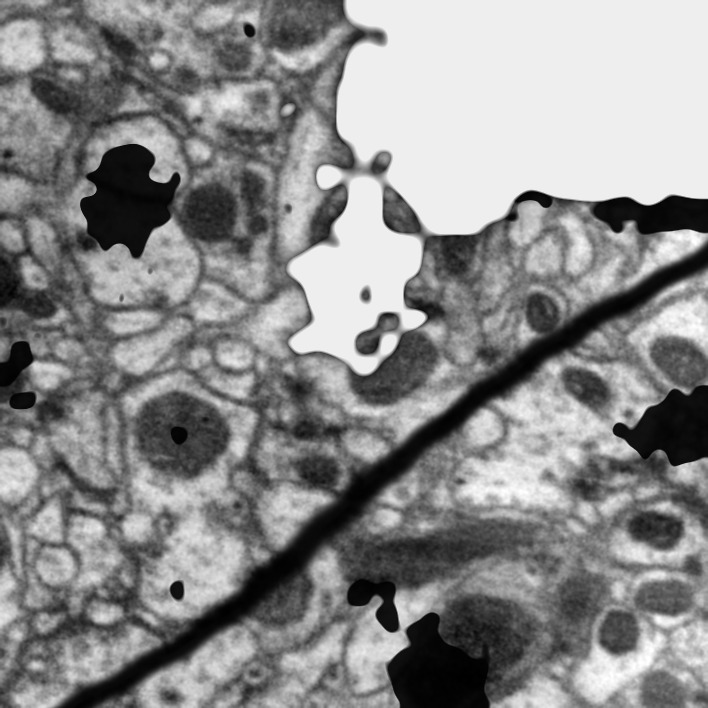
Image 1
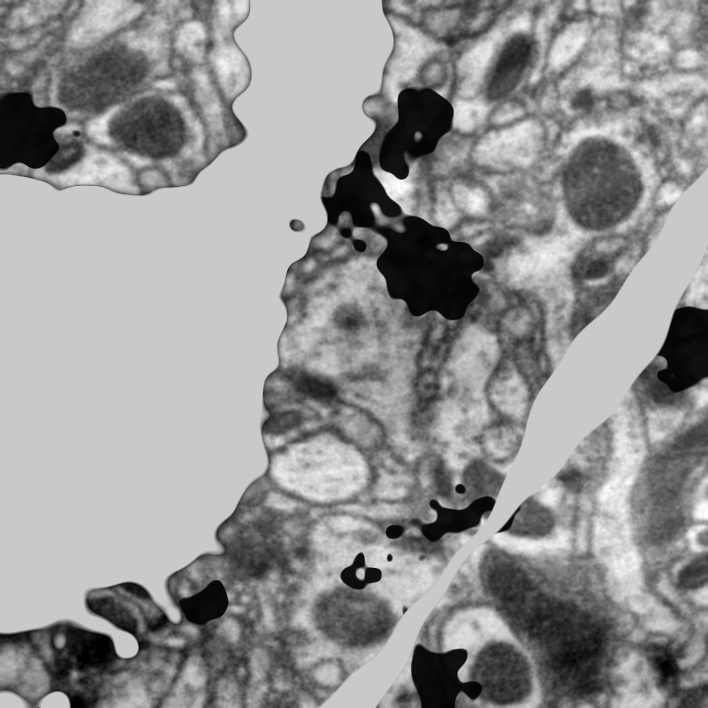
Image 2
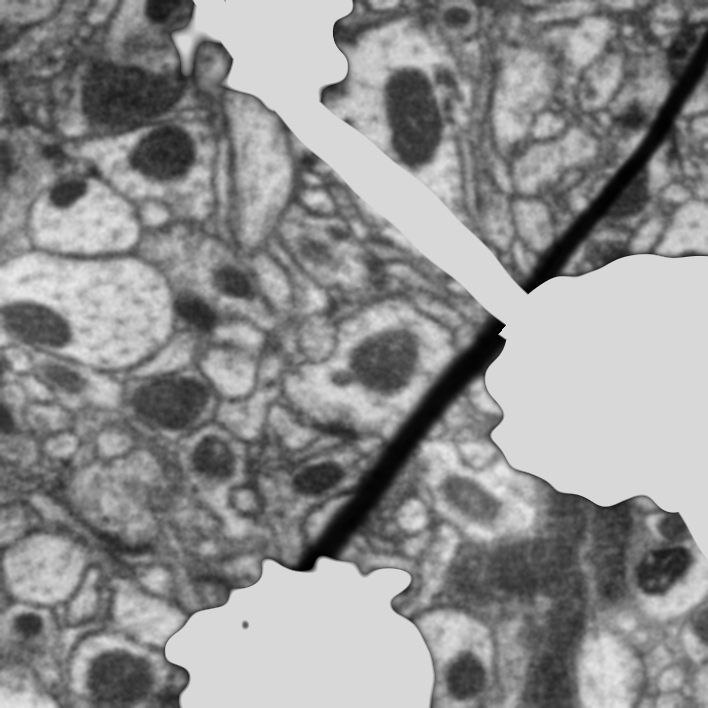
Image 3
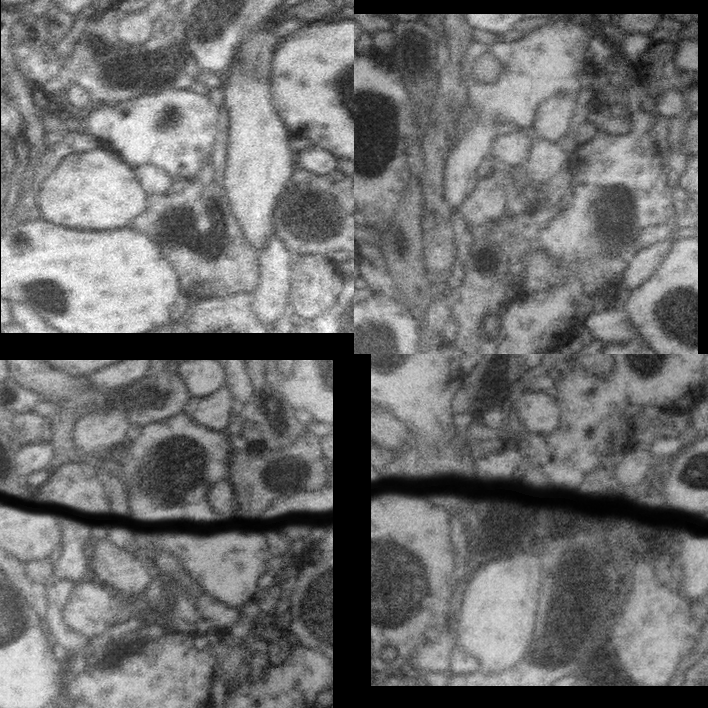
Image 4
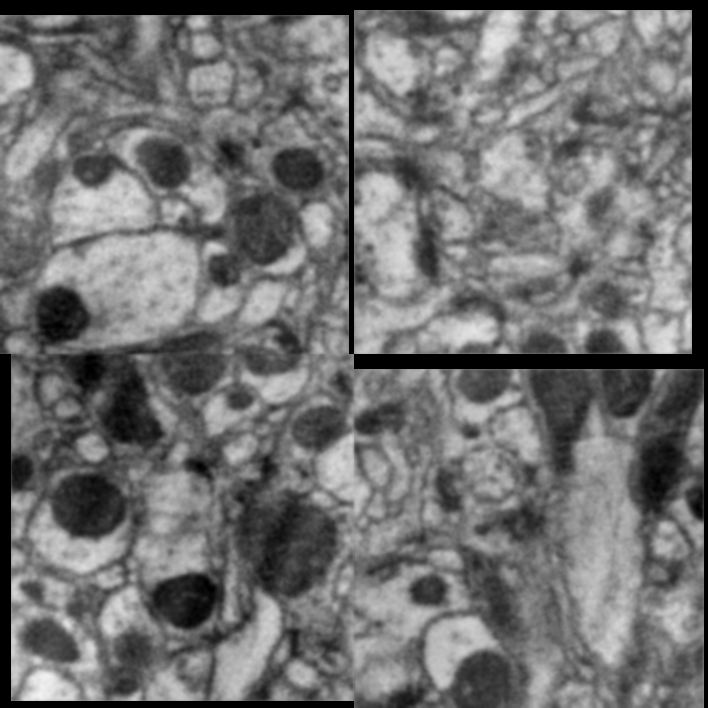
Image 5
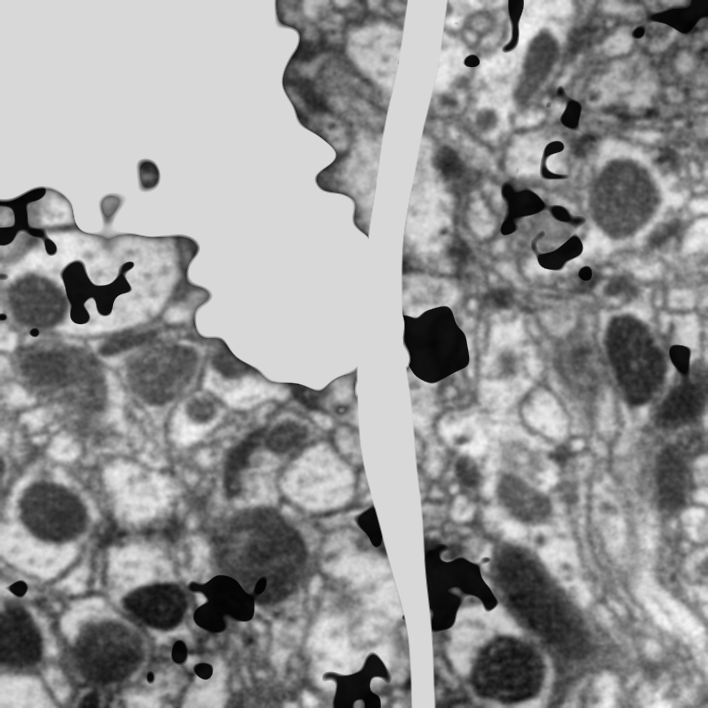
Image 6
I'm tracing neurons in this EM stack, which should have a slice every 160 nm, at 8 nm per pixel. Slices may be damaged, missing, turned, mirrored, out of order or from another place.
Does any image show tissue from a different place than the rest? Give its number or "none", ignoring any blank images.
none

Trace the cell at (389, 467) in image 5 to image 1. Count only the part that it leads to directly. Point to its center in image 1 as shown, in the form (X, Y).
(368, 446)

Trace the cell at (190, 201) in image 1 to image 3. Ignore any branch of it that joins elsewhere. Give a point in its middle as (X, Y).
(211, 279)

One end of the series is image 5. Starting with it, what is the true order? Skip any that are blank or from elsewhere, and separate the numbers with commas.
5, 6, 2, 3, 4, 1

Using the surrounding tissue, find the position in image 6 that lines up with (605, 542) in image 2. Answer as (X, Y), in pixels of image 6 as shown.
(609, 529)

